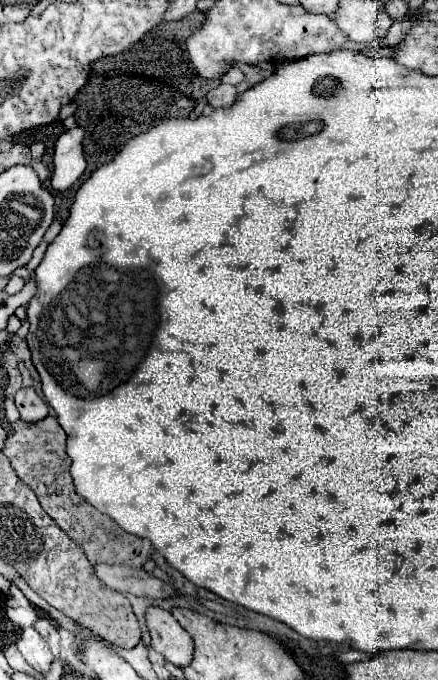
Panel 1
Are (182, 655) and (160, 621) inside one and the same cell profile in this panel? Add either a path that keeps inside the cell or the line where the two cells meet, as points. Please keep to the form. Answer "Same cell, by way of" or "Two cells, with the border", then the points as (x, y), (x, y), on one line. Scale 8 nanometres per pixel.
Same cell, by way of (179, 654)

